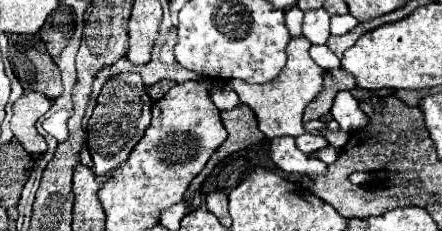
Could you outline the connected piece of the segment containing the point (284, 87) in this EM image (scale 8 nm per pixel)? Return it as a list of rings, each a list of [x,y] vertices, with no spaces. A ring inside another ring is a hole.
[[[305,36],[291,38],[289,46],[287,46],[287,64],[281,70],[281,74],[277,76],[277,80],[273,80],[269,84],[249,84],[243,80],[229,82],[229,86],[237,92],[237,96],[243,100],[243,104],[249,106],[251,110],[255,110],[259,130],[267,138],[277,138],[277,136],[297,138],[297,136],[305,134],[303,120],[301,120],[303,110],[317,96],[317,92],[321,90],[321,84],[323,84],[323,70],[311,60],[309,46],[311,46],[311,42]]]

